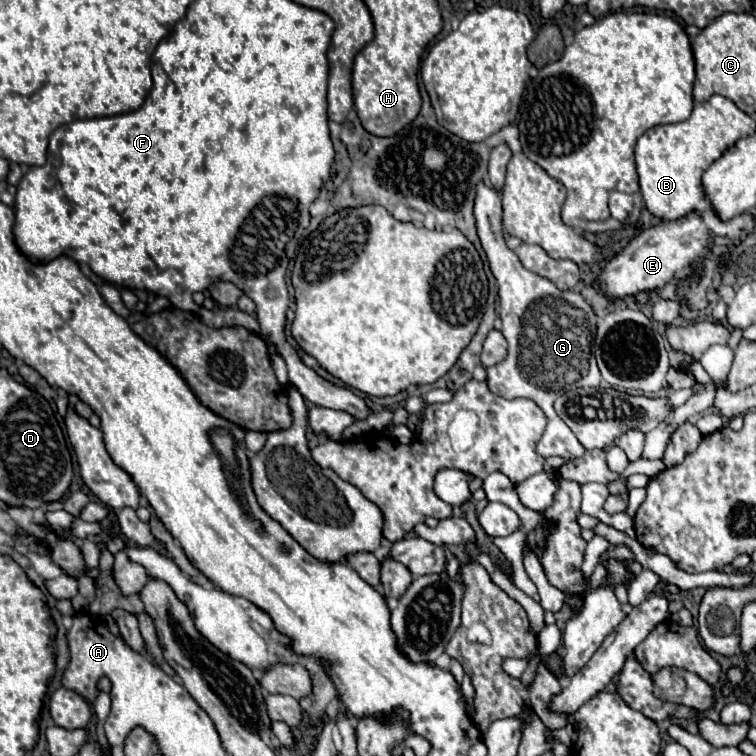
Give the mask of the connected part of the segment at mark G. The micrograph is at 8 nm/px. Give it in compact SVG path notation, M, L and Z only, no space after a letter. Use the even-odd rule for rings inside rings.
M486 182L476 184L474 218L480 244L498 284L502 334L508 342L508 356L502 362L486 368L488 388L492 394L506 400L528 398L540 406L548 418L546 430L536 444L536 452L540 456L560 456L564 460L582 456L586 450L580 446L570 428L560 420L560 416L556 416L552 404L556 396L566 390L582 386L596 388L602 380L596 358L590 350L592 334L596 328L596 314L578 292L558 290L548 278L542 278L520 264L518 256L506 246L502 236L504 230L500 192Z

